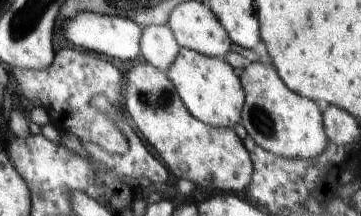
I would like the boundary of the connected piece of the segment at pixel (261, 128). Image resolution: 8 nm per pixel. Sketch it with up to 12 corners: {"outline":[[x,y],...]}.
{"outline":[[251,62],[241,124],[275,156],[326,150],[324,106]]}

